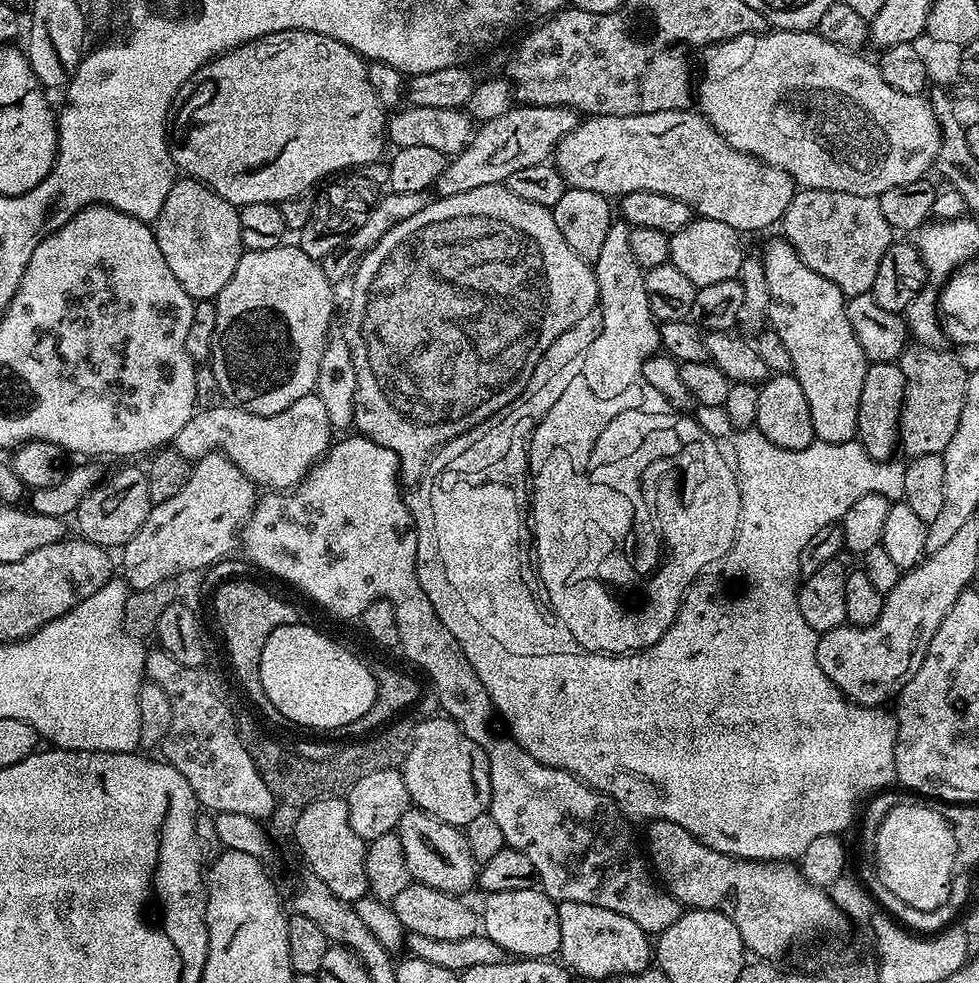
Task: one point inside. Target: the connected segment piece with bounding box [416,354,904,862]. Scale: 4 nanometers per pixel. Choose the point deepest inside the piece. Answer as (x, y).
(728, 728)

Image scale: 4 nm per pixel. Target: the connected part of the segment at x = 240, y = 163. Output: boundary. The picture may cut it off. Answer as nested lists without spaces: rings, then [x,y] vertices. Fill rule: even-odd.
[[[295,28],[266,34],[262,38],[251,40],[248,44],[243,44],[241,48],[234,48],[231,52],[225,52],[223,56],[218,56],[202,65],[180,87],[178,100],[179,103],[175,105],[174,115],[170,120],[170,151],[173,165],[185,177],[200,181],[207,188],[212,188],[222,198],[226,198],[231,204],[237,206],[254,202],[270,202],[280,205],[286,199],[305,195],[311,184],[318,183],[323,176],[328,176],[331,172],[340,174],[345,170],[356,170],[361,165],[379,161],[385,155],[383,152],[384,144],[386,145],[386,109],[380,103],[380,96],[374,90],[374,86],[370,86],[368,64],[364,57],[358,55],[350,46],[326,34]]]

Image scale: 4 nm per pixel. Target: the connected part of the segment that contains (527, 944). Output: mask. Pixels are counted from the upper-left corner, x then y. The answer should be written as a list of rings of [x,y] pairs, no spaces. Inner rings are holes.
[[[539,887],[526,890],[489,892],[483,897],[482,932],[512,958],[542,960],[552,958],[560,951],[562,926],[558,926],[557,901],[551,900]]]

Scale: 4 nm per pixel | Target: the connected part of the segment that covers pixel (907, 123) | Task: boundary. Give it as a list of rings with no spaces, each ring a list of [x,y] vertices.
[[[768,30],[763,34],[747,32],[723,40],[721,44],[709,44],[703,49],[702,55],[704,65],[700,68],[700,85],[697,88],[695,85],[694,88],[700,115],[712,123],[714,130],[718,130],[718,134],[722,134],[722,138],[730,146],[734,146],[734,150],[750,154],[771,168],[782,170],[792,179],[793,184],[800,188],[838,190],[846,194],[862,194],[878,198],[894,186],[906,186],[906,182],[918,182],[929,175],[928,168],[930,172],[940,145],[940,124],[936,121],[931,103],[924,96],[902,94],[902,90],[894,90],[894,86],[889,86],[886,78],[882,78],[879,67],[873,61],[871,64],[866,57],[860,56],[864,54],[859,51],[834,46],[834,42],[826,42],[826,38],[822,38],[815,30],[806,32]]]

